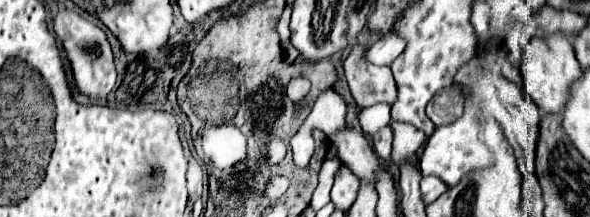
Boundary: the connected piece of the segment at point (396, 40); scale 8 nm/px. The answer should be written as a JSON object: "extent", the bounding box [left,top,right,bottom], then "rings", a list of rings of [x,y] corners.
{"extent":[366,34,406,66],"rings":[[[384,34],[374,46],[366,48],[366,58],[374,60],[374,64],[380,66],[390,66],[406,48],[406,38],[398,34]]]}

